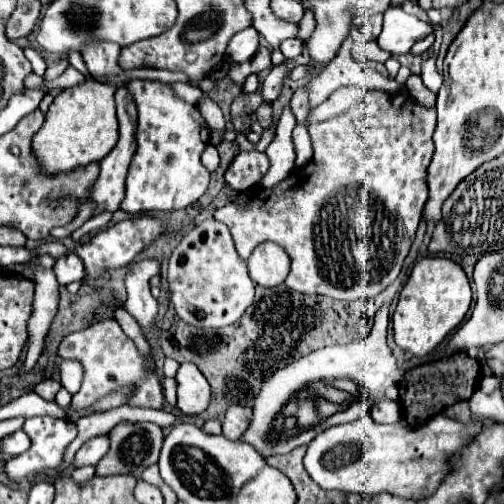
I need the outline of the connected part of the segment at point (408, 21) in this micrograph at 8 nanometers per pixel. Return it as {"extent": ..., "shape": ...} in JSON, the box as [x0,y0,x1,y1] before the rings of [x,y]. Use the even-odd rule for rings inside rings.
{"extent":[379,6,433,56],"shape":[[[391,6],[385,12],[379,46],[383,50],[389,50],[393,56],[401,56],[401,54],[407,54],[415,42],[429,36],[431,30],[433,30],[433,24],[423,22],[413,14],[407,14],[401,8]]]}

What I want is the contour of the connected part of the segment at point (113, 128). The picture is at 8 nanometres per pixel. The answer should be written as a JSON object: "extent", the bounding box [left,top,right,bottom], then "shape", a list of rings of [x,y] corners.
{"extent":[33,52,119,172],"shape":[[[70,52],[68,60],[70,65],[86,76],[86,80],[81,86],[61,90],[59,96],[55,96],[49,112],[45,114],[45,124],[33,138],[33,150],[37,152],[41,164],[47,168],[45,172],[65,172],[75,166],[103,160],[119,140],[119,122],[113,102],[115,86],[94,80],[80,53]]]}

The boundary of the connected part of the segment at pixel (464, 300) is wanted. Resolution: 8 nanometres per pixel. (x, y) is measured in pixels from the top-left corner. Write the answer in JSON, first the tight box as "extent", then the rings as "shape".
{"extent":[393,258,471,356],"shape":[[[421,258],[399,294],[397,308],[393,312],[393,332],[399,348],[413,352],[415,356],[429,354],[443,338],[461,324],[471,306],[469,280],[459,264],[449,258]]]}

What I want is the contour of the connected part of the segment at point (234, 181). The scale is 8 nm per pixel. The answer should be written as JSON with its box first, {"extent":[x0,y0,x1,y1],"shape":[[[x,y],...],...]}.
{"extent":[225,152,269,192],"shape":[[[241,152],[225,172],[225,180],[233,190],[245,192],[261,182],[269,170],[269,158],[261,152]]]}

